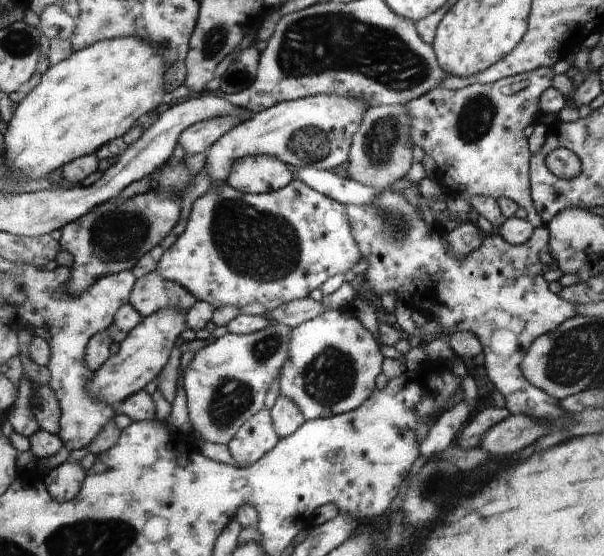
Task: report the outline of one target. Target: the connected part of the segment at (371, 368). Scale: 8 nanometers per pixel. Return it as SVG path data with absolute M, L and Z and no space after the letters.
M348 307L326 310L318 317L292 329L289 359L279 377L279 393L293 400L301 408L305 421L329 418L331 415L356 410L376 389L376 377L382 372L384 358L374 335L364 328Z

